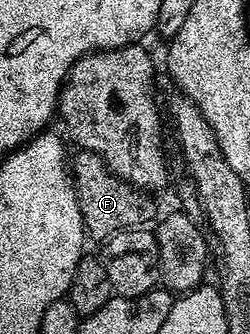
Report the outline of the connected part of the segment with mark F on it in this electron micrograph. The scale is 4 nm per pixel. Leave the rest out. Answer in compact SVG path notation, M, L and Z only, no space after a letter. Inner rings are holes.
M79 150L75 159L70 159L69 173L73 179L75 198L79 201L83 229L98 240L111 238L122 230L141 230L150 227L156 221L155 202L150 193L123 182L108 166L88 150ZM155 218L155 219L154 219Z

